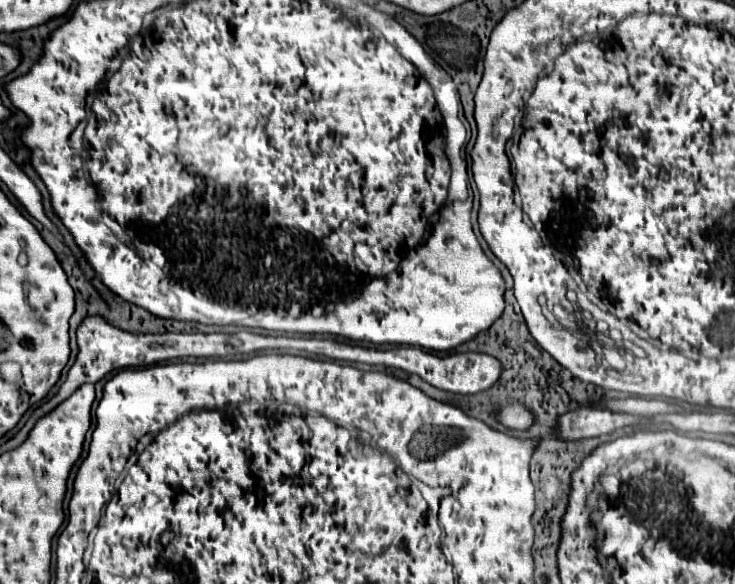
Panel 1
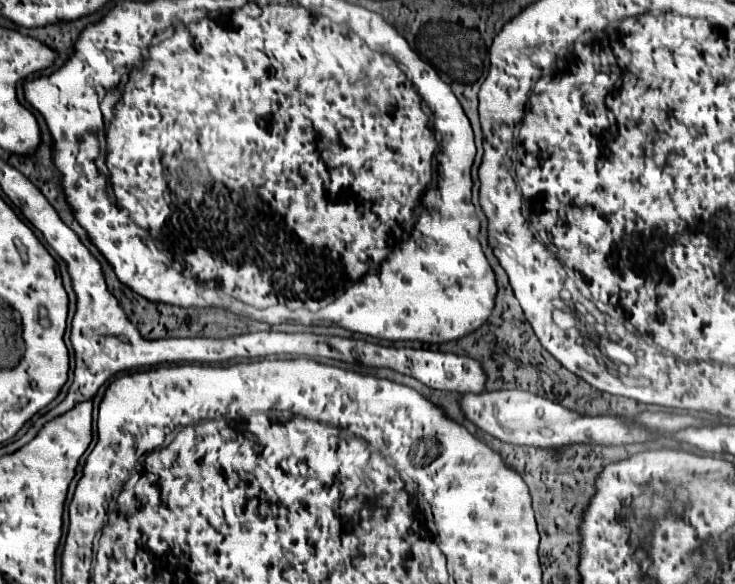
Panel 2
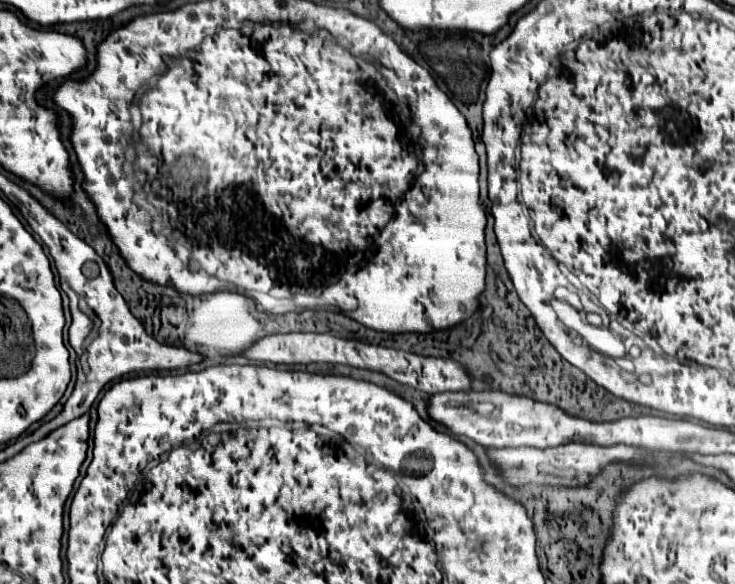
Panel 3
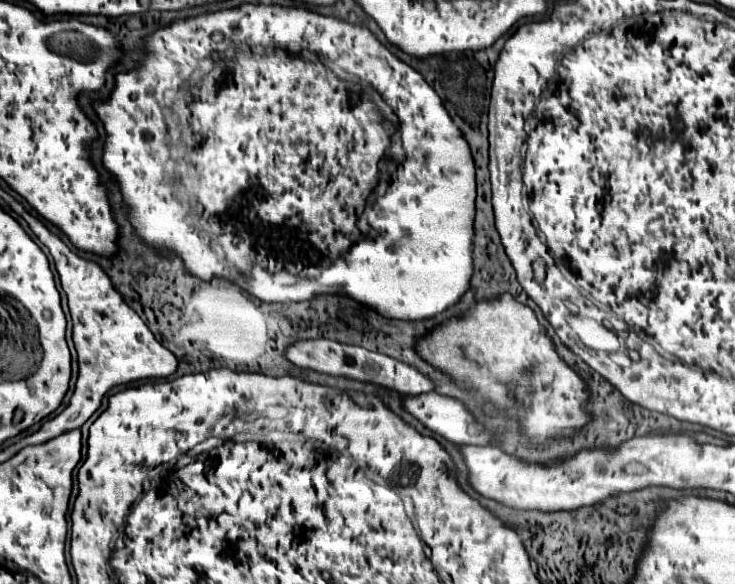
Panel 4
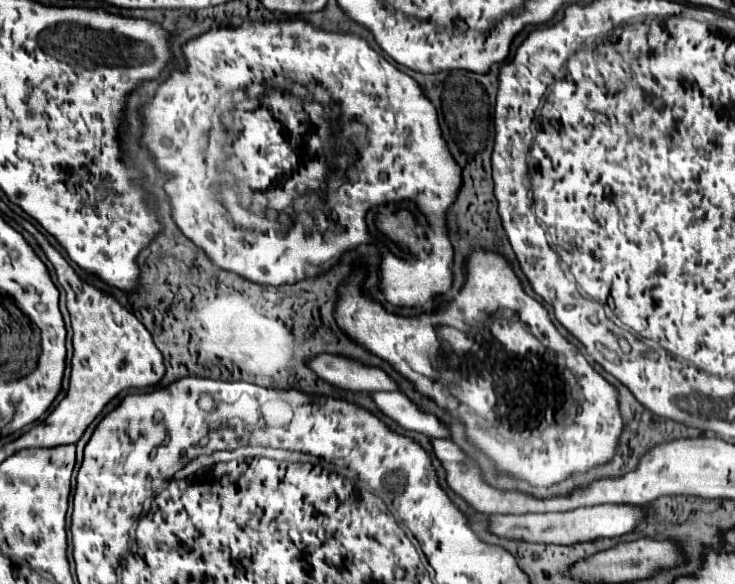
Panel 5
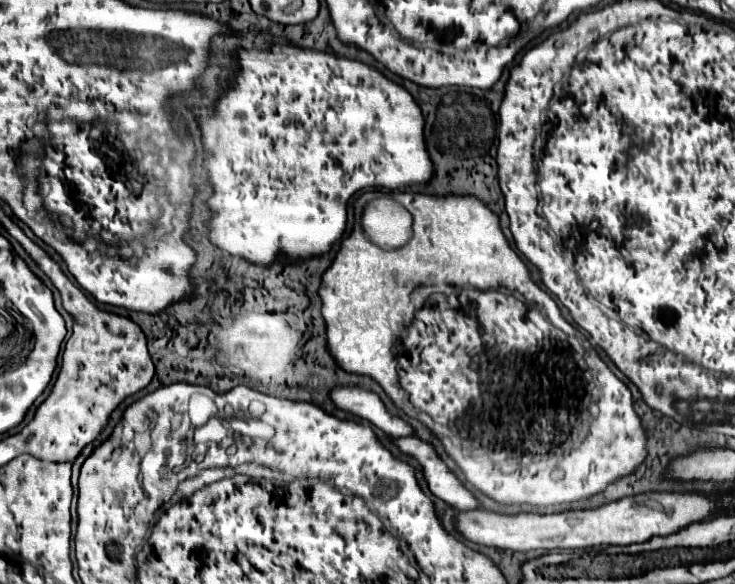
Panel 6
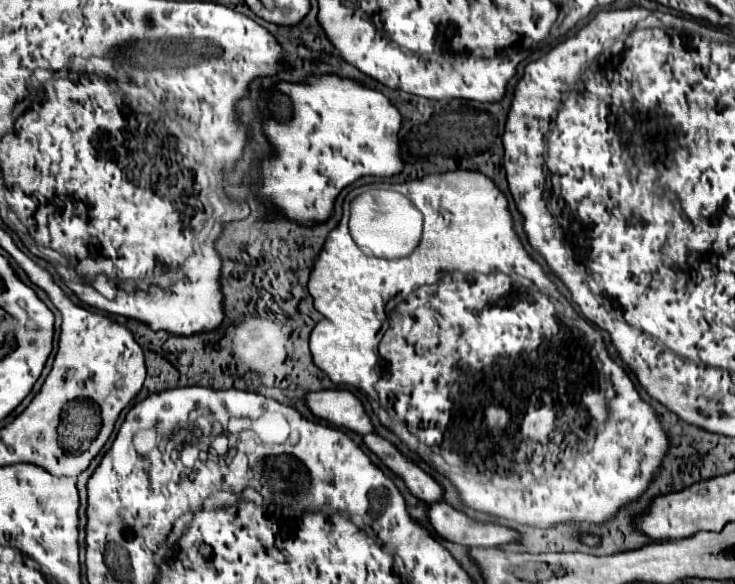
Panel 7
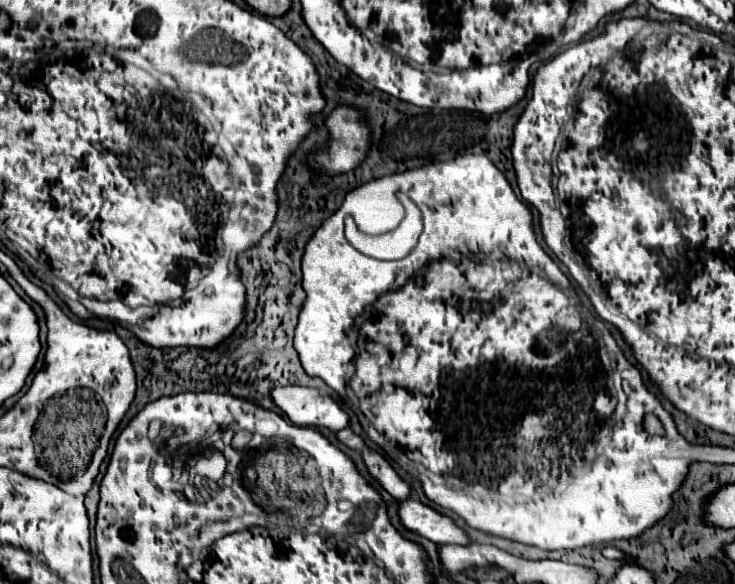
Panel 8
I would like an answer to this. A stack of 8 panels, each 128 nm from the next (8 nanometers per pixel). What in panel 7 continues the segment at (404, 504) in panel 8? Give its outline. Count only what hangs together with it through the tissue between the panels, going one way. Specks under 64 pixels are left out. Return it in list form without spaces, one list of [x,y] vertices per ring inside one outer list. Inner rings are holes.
[[[434,502],[428,508],[428,520],[430,526],[436,530],[436,534],[448,542],[456,542],[462,546],[500,546],[506,542],[512,542],[518,538],[514,530],[488,524],[488,522],[476,522],[468,518],[464,512],[448,506],[446,502]]]

